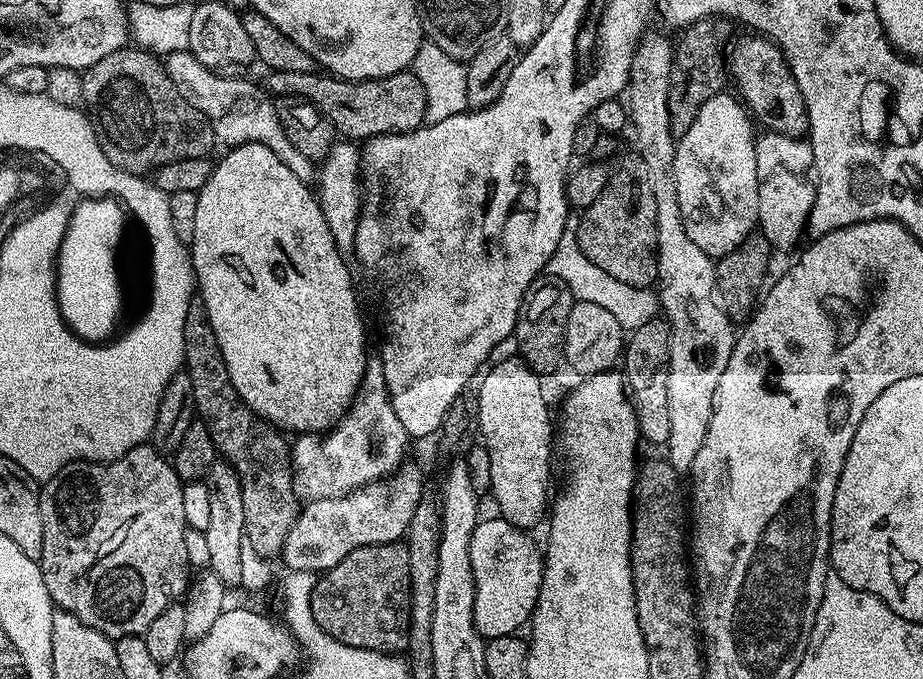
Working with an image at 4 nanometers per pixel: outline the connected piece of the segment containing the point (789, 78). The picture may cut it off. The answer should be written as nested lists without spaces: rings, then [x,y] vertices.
[[[748,35],[752,36],[746,37],[745,40],[737,39],[731,45],[730,55],[726,60],[726,68],[730,73],[731,83],[732,80],[736,83],[735,91],[739,99],[746,105],[755,123],[765,124],[763,127],[767,131],[783,136],[807,137],[810,129],[806,102],[802,98],[802,90],[798,90],[798,82],[794,82],[790,66],[784,61],[784,51],[763,35]]]

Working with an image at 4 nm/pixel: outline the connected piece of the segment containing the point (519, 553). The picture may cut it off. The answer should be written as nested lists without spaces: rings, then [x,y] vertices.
[[[481,519],[470,538],[470,570],[474,574],[474,626],[488,640],[519,633],[520,627],[523,624],[525,627],[531,621],[544,577],[544,557],[541,549],[536,549],[535,542],[528,537],[531,535],[509,520],[495,519]]]

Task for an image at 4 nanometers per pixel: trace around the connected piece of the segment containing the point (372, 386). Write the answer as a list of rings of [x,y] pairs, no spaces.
[[[379,362],[369,363],[355,400],[331,431],[321,436],[300,434],[295,440],[290,448],[290,459],[298,469],[294,484],[308,498],[351,492],[363,484],[387,477],[393,469],[405,463],[404,451],[408,448],[410,437],[402,422],[398,422],[398,414],[394,414],[384,381],[384,367]]]

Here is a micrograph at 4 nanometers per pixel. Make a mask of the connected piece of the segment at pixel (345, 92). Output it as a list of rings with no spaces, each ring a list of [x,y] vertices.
[[[278,70],[269,71],[267,75],[262,84],[273,97],[299,98],[314,105],[341,137],[352,142],[363,142],[371,136],[385,136],[391,132],[414,132],[425,123],[426,90],[422,90],[422,82],[418,82],[411,70],[395,72],[377,80],[341,80],[338,76],[316,70]]]

